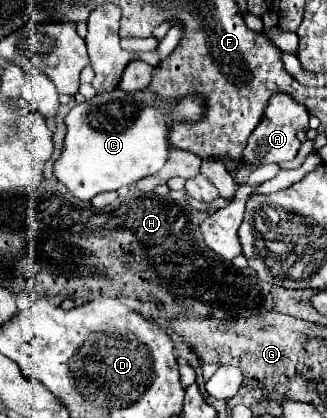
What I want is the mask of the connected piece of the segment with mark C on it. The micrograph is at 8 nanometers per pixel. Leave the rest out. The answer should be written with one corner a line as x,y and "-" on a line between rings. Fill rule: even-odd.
115,90
97,98
99,102
81,102
67,114
63,152
53,166
53,176
79,200
91,200
101,192
131,186
161,170
167,160
167,116
157,110
149,92

